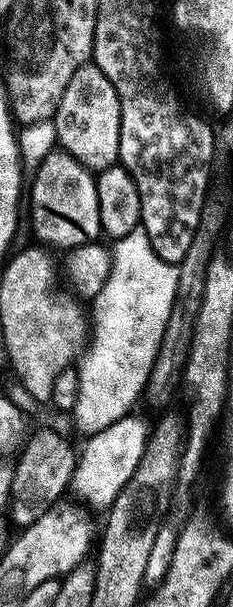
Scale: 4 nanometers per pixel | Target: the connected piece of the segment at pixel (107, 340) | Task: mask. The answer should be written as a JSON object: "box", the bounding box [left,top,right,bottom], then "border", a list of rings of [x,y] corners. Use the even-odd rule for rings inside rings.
{"box":[74,228,179,436],"border":[[[137,228],[115,243],[112,250],[112,271],[102,292],[96,295],[92,304],[93,311],[90,312],[94,321],[94,327],[90,332],[90,345],[78,366],[80,391],[74,415],[76,414],[76,426],[84,436],[102,432],[119,418],[125,417],[131,411],[128,409],[135,404],[136,397],[145,391],[152,366],[164,342],[164,333],[172,315],[172,307],[176,305],[179,279],[179,269],[173,263],[157,256],[144,229]]]}

